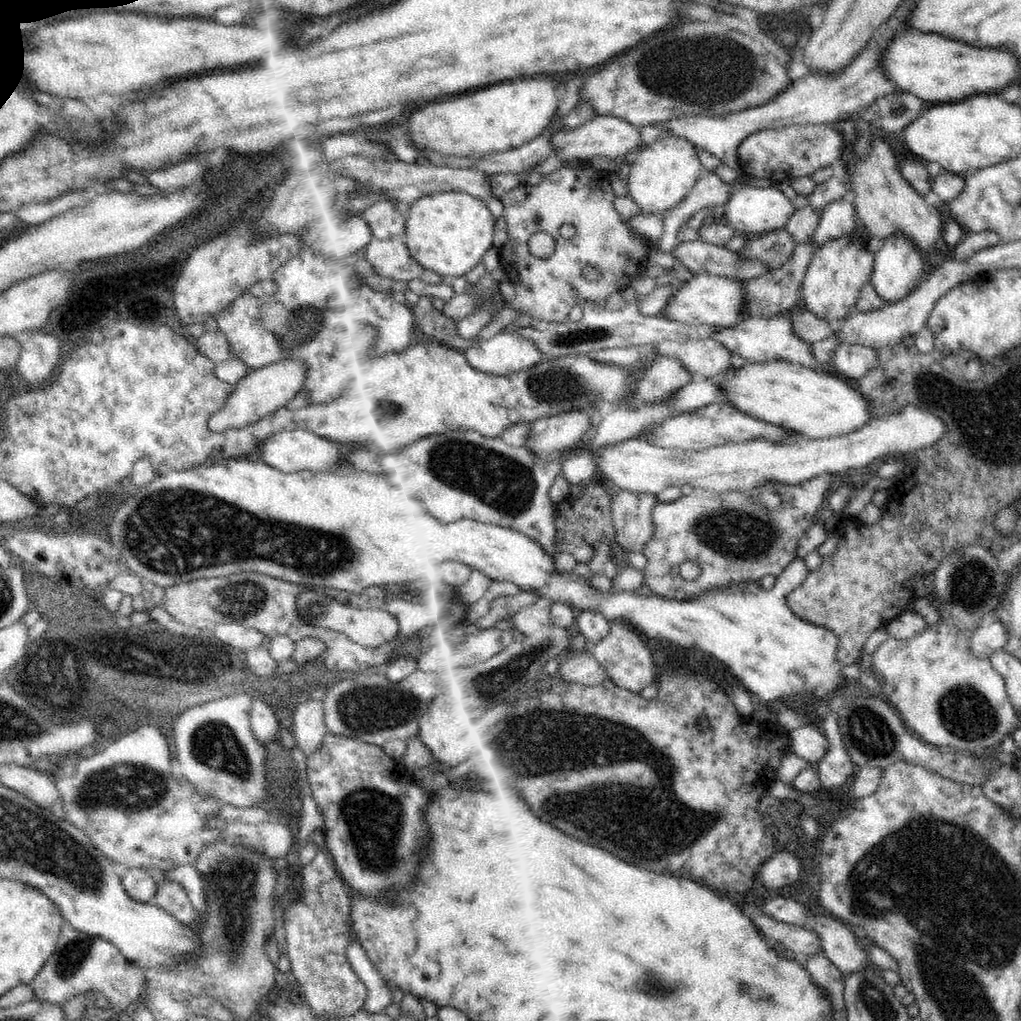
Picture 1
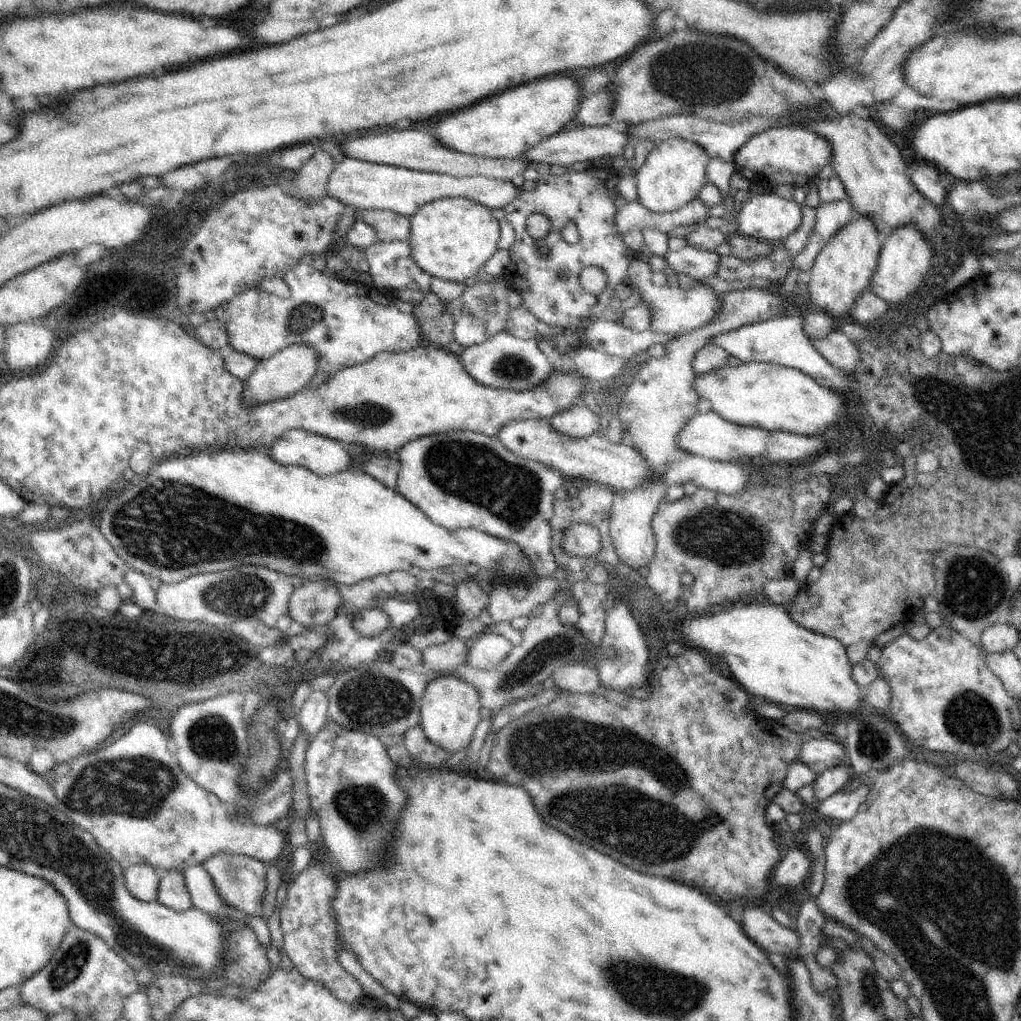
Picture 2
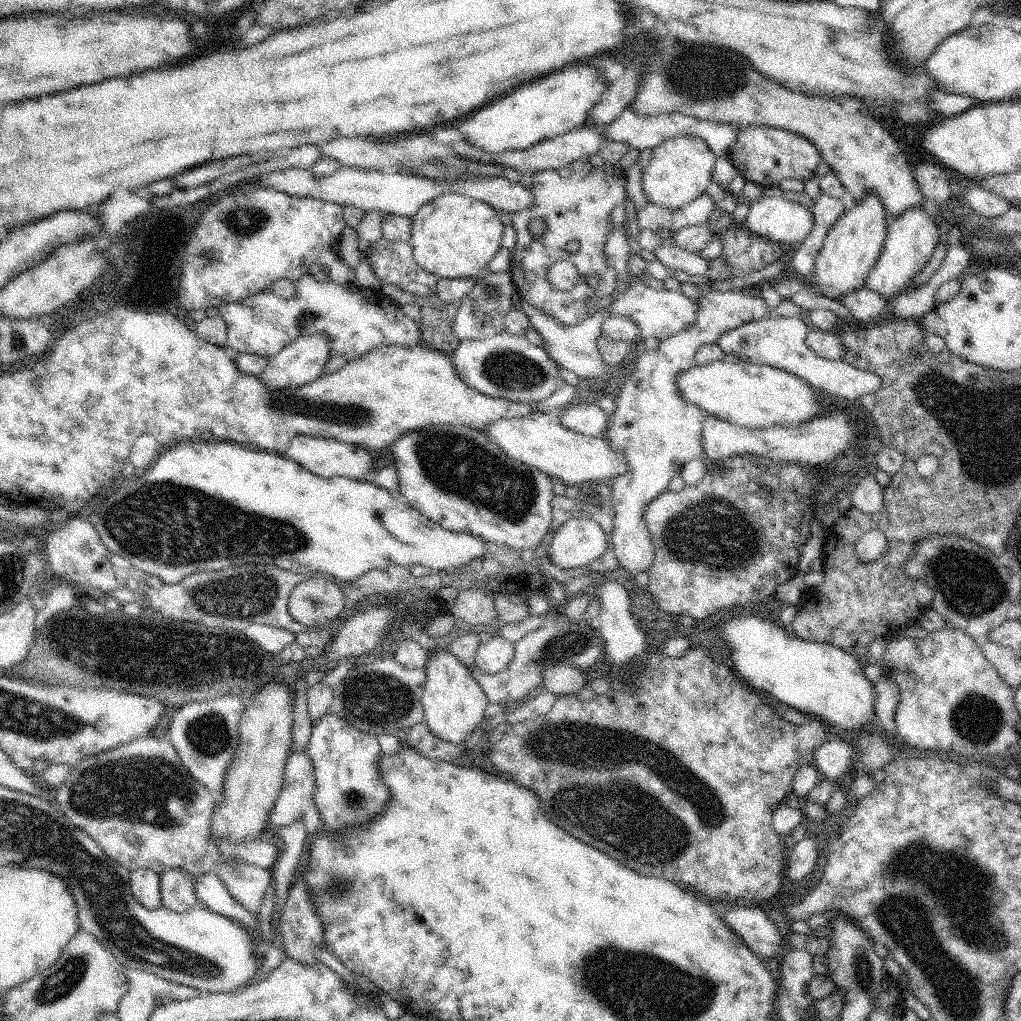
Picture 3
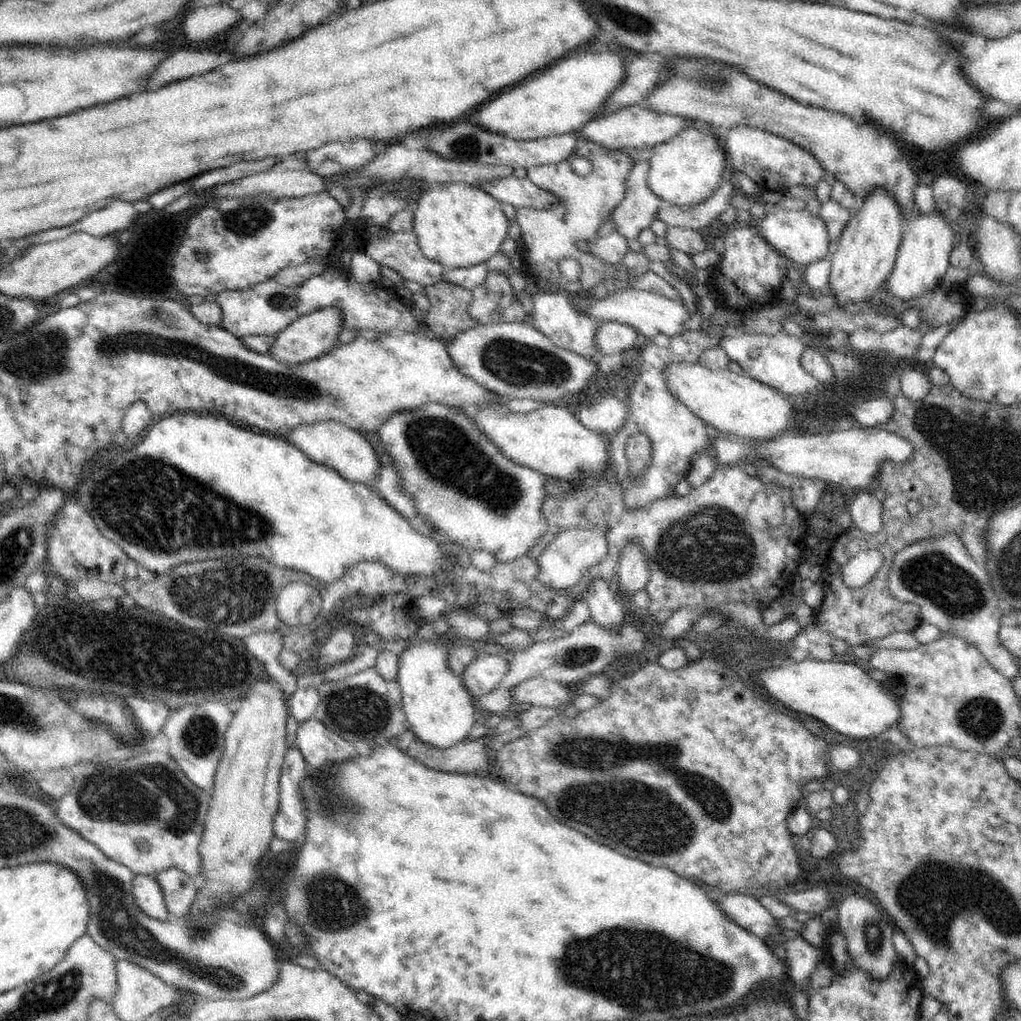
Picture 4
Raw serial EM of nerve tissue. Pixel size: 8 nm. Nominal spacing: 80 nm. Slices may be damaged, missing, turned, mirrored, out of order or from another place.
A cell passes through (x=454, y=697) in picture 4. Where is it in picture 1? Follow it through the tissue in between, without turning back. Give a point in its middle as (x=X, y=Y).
(x=452, y=727)

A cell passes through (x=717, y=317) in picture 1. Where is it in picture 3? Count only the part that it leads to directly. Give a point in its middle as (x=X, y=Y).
(x=661, y=314)

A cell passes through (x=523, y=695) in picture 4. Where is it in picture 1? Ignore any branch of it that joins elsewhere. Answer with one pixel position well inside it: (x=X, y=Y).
(x=581, y=668)

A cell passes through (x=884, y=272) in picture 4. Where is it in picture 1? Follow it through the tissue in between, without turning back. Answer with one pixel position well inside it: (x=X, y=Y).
(x=835, y=275)

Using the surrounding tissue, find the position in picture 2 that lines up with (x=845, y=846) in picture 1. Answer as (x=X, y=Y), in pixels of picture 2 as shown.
(x=847, y=851)

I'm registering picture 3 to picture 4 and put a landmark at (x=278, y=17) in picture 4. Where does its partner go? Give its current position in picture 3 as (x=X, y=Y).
(x=283, y=8)

